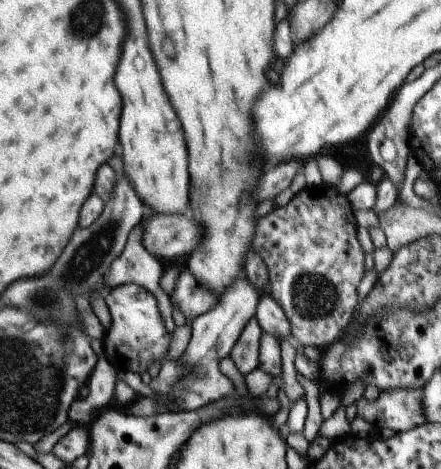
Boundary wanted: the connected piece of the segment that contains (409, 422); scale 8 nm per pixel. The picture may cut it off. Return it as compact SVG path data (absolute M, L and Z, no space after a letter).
M396 387L380 391L375 401L363 396L358 400L356 415L366 419L376 430L388 427L397 434L424 424L424 389Z

